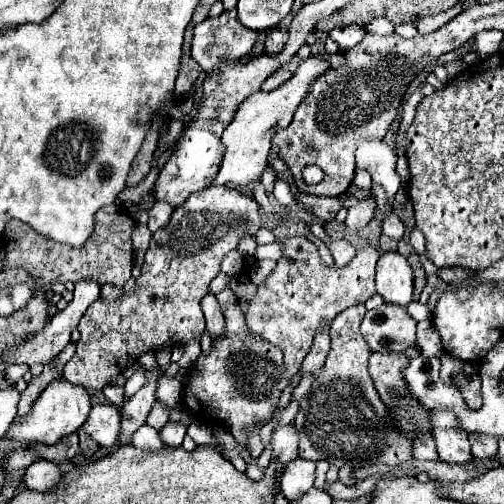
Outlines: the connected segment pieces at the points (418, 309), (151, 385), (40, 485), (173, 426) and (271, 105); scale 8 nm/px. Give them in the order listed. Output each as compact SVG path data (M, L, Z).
M411 302L407 306L407 312L419 322L419 320L429 320L431 318L431 306L429 304L421 304L421 302Z
M149 374L149 382L131 396L121 408L121 430L119 430L119 444L131 444L133 432L145 424L145 418L155 402L155 386L159 374Z
M35 460L25 470L25 486L29 490L37 490L37 492L53 490L55 482L59 482L59 478L61 478L59 466L49 460Z
M167 422L163 428L161 428L161 438L167 446L181 446L183 438L185 438L185 432L187 432L187 426L179 424L179 422Z
M309 56L307 60L303 60L299 64L299 68L295 70L293 78L287 80L285 84L281 84L279 88L271 90L271 92L255 92L251 94L243 104L239 104L239 110L235 112L233 122L225 128L223 132L223 144L225 144L225 158L221 164L221 170L215 178L215 186L223 186L233 182L235 186L247 186L255 180L261 180L265 168L267 168L267 156L271 150L271 138L277 130L287 128L293 120L293 114L297 110L297 106L301 104L301 100L305 98L309 84L319 78L321 74L325 74L331 68L331 64L327 60L323 60L321 56Z

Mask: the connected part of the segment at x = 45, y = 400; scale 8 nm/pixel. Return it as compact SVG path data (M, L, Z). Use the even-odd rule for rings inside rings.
M53 380L43 394L37 398L37 402L33 404L33 410L27 414L27 418L23 418L19 424L11 424L9 434L5 436L7 440L25 440L29 448L29 444L33 442L41 442L41 444L55 444L59 442L63 436L77 432L83 422L87 420L91 410L91 400L89 394L83 386L75 386L67 380Z

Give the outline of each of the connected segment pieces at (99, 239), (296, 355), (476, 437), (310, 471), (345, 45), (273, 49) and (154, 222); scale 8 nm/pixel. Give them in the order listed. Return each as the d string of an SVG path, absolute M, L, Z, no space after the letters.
M110 204L101 208L95 218L95 232L91 238L81 246L73 248L67 244L53 242L43 234L31 230L25 222L11 220L5 226L3 240L5 240L5 270L7 268L25 268L33 278L41 280L43 284L55 282L81 282L81 280L95 280L99 284L113 284L123 288L125 282L131 278L133 268L133 246L131 246L131 232L135 228L135 220L128 212L117 204Z
M305 236L283 240L283 246L283 258L277 260L277 268L249 302L245 320L249 330L281 348L287 376L291 378L299 372L317 330L329 326L345 308L363 304L375 294L375 264L379 260L379 252L373 246L365 246L347 266L327 268L319 258L317 246Z
M469 434L471 442L471 452L473 458L483 460L483 458L495 458L497 456L497 440L487 436L487 434Z
M295 458L287 470L281 474L281 492L289 502L299 500L303 494L309 492L315 480L315 462Z
M351 24L351 26L343 26L343 28L335 28L329 32L329 36L337 42L339 50L349 50L353 48L355 44L359 44L365 36L365 28L359 28L357 24Z
M279 28L267 30L267 40L265 40L265 52L267 54L279 54L287 42L287 32Z
M155 202L155 206L151 208L149 213L149 230L154 234L160 228L163 228L169 222L173 210L175 210L175 206L169 206L167 202Z

